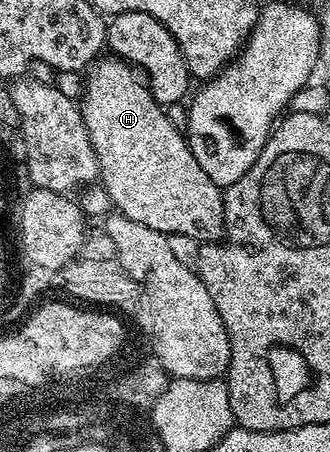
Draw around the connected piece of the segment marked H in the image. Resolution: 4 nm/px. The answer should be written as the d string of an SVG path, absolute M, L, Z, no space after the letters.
M103 56L86 71L79 112L83 117L93 152L97 156L101 184L109 192L112 207L118 213L146 224L162 234L193 236L199 241L218 242L224 237L224 191L197 164L186 137L169 120L166 109L151 95L151 87L138 66L124 62L118 56Z

